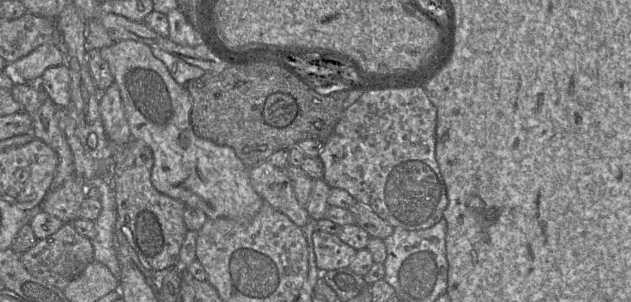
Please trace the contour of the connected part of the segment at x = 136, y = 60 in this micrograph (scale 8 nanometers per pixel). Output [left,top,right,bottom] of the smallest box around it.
[99,40,264,221]

